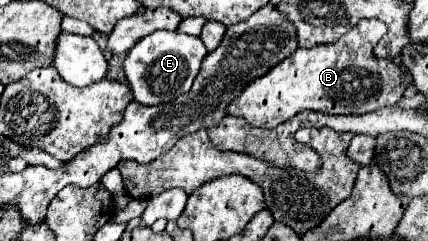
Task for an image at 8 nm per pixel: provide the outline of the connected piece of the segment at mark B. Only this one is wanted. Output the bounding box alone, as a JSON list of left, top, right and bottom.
[227,19,409,129]

